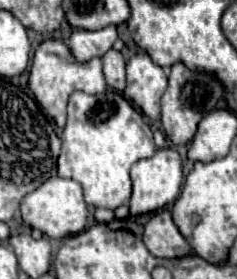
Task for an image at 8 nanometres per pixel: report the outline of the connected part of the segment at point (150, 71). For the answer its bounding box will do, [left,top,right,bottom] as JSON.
[124,53,168,121]

